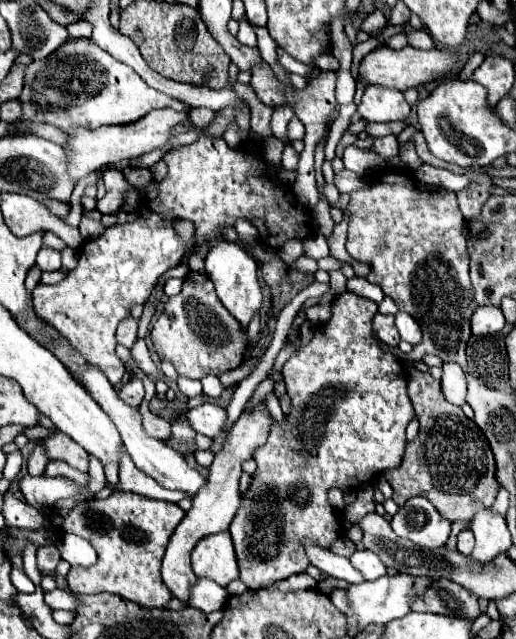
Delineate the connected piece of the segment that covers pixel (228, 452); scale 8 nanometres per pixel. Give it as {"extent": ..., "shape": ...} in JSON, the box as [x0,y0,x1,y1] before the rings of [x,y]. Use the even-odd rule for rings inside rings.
{"extent":[162,401,272,603],"shape":[[[264,401],[252,413],[242,413],[240,415],[240,419],[234,423],[234,427],[228,433],[224,449],[214,457],[214,463],[210,465],[210,473],[206,477],[204,487],[192,497],[192,509],[186,513],[182,523],[176,527],[176,531],[174,531],[170,543],[168,543],[164,561],[162,561],[162,579],[176,599],[186,603],[188,589],[194,583],[196,575],[194,575],[192,565],[190,565],[190,551],[194,549],[194,545],[202,537],[218,533],[218,531],[226,531],[230,527],[230,521],[234,519],[234,513],[236,513],[238,501],[240,501],[238,479],[242,475],[242,463],[252,457],[252,451],[258,445],[266,443],[270,421],[272,419],[270,419],[270,413],[268,413]]]}

